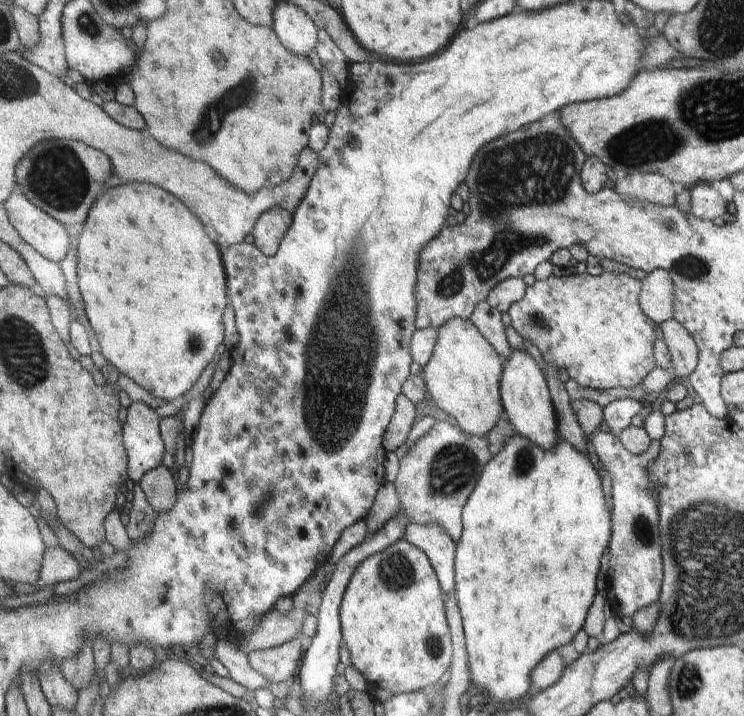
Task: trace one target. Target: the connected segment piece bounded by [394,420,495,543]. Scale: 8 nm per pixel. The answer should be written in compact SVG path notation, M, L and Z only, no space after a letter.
M436 421L426 434L410 446L406 455L399 459L399 471L394 485L400 496L401 512L411 523L435 523L442 526L458 543L464 529L464 508L494 455L487 436L471 435L459 424L453 426L448 421Z

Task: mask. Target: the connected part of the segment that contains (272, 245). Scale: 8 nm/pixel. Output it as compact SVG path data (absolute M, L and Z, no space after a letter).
M273 207L260 217L255 225L253 236L257 248L268 257L278 254L282 240L294 223L294 214L283 207Z

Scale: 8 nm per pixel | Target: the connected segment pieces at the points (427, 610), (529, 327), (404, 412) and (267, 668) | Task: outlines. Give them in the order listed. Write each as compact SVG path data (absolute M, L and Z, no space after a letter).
M405 538L364 560L348 584L340 612L352 664L368 681L388 688L395 695L437 690L437 682L454 662L454 641L444 596L430 557Z
M602 271L600 275L594 276L585 272L581 274L574 273L566 277L551 274L546 279L535 280L532 285L529 285L526 288L526 297L513 304L509 308L508 314L513 328L523 338L529 340L538 348L544 360L557 368L564 368L570 378L573 378L579 385L601 390L605 390L605 388L619 388L619 386L623 386L623 388L635 388L635 386L639 386L643 382L647 374L654 370L653 366L656 366L655 362L653 362L654 354L651 354L651 348L654 348L655 344L655 324L653 324L650 317L645 318L645 313L640 307L641 288L641 280L626 273L615 274L613 272Z
M405 394L399 395L397 408L390 427L384 436L384 445L388 451L401 448L409 440L409 432L417 420L417 406Z
M299 637L280 647L248 654L250 665L272 683L290 682L297 677L305 652Z

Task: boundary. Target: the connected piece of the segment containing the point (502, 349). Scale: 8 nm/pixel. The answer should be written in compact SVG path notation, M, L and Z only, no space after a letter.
M485 301L475 307L471 320L503 356L503 360L509 359L514 348L505 336L505 324L501 322L501 311Z

